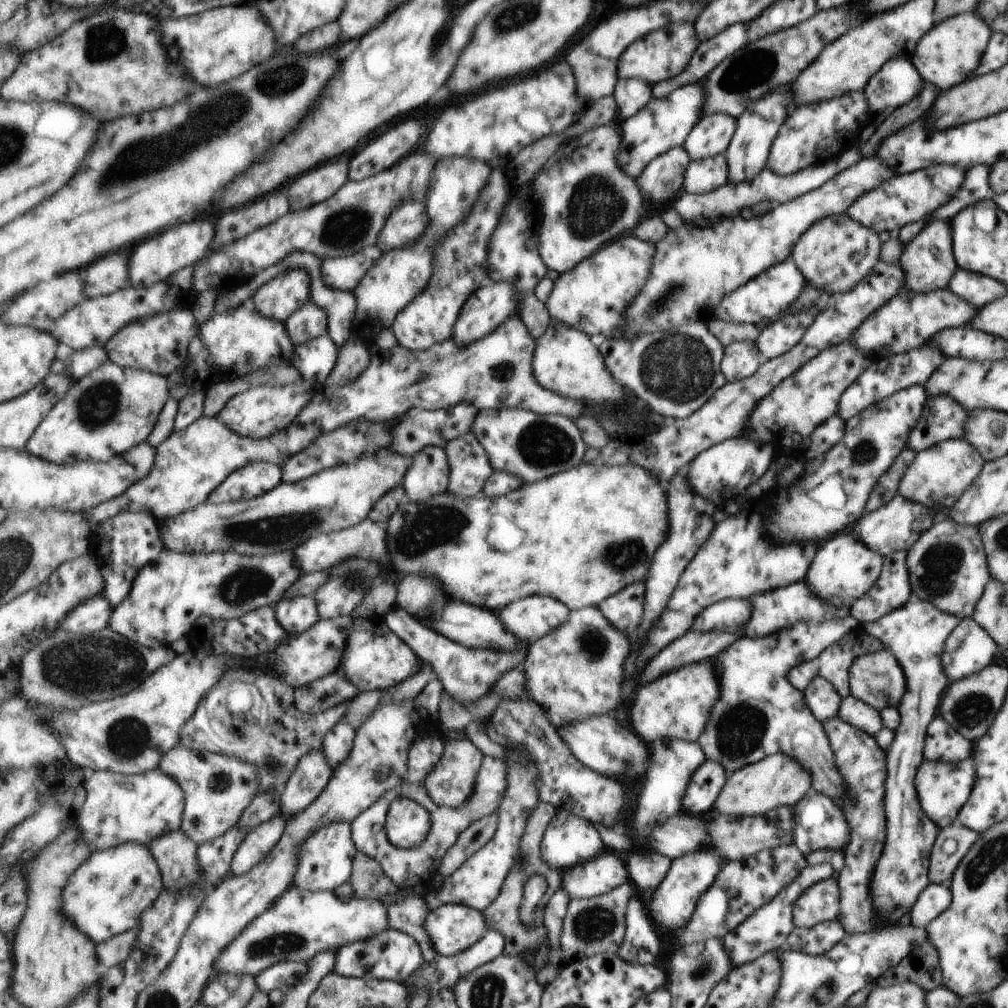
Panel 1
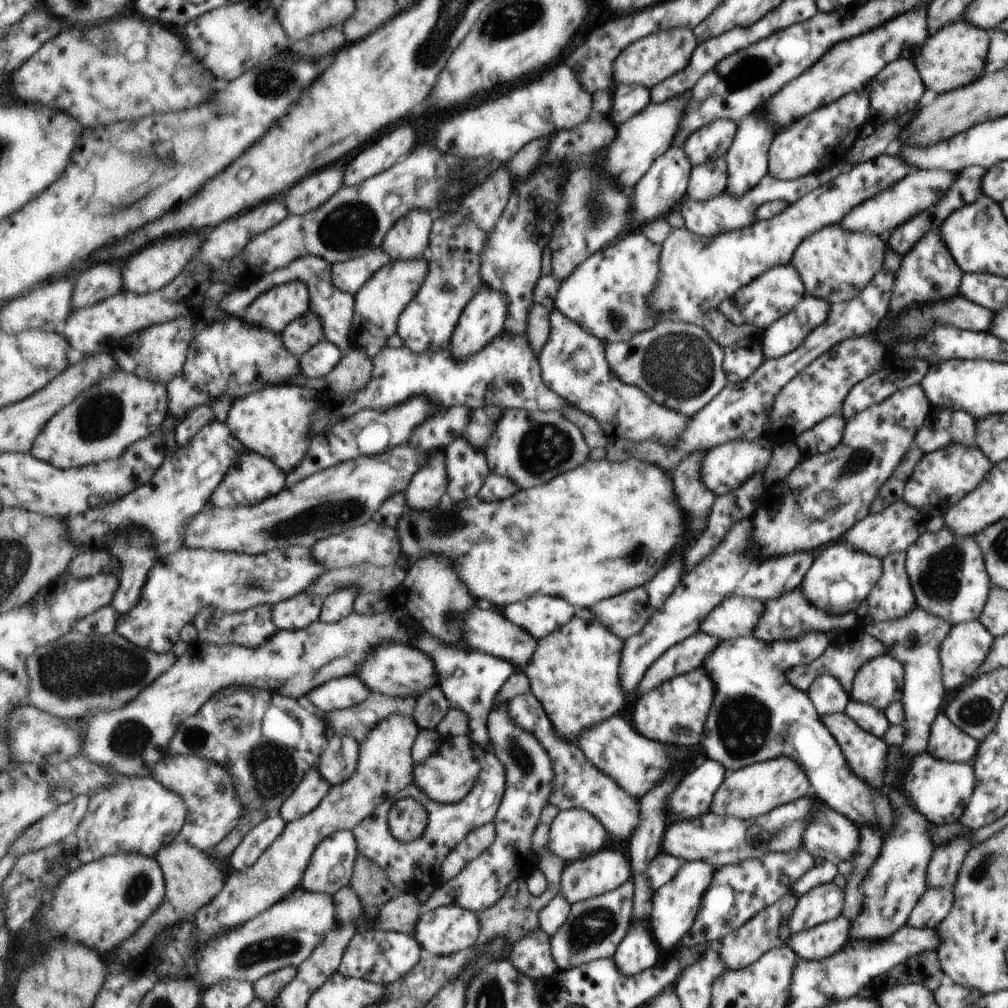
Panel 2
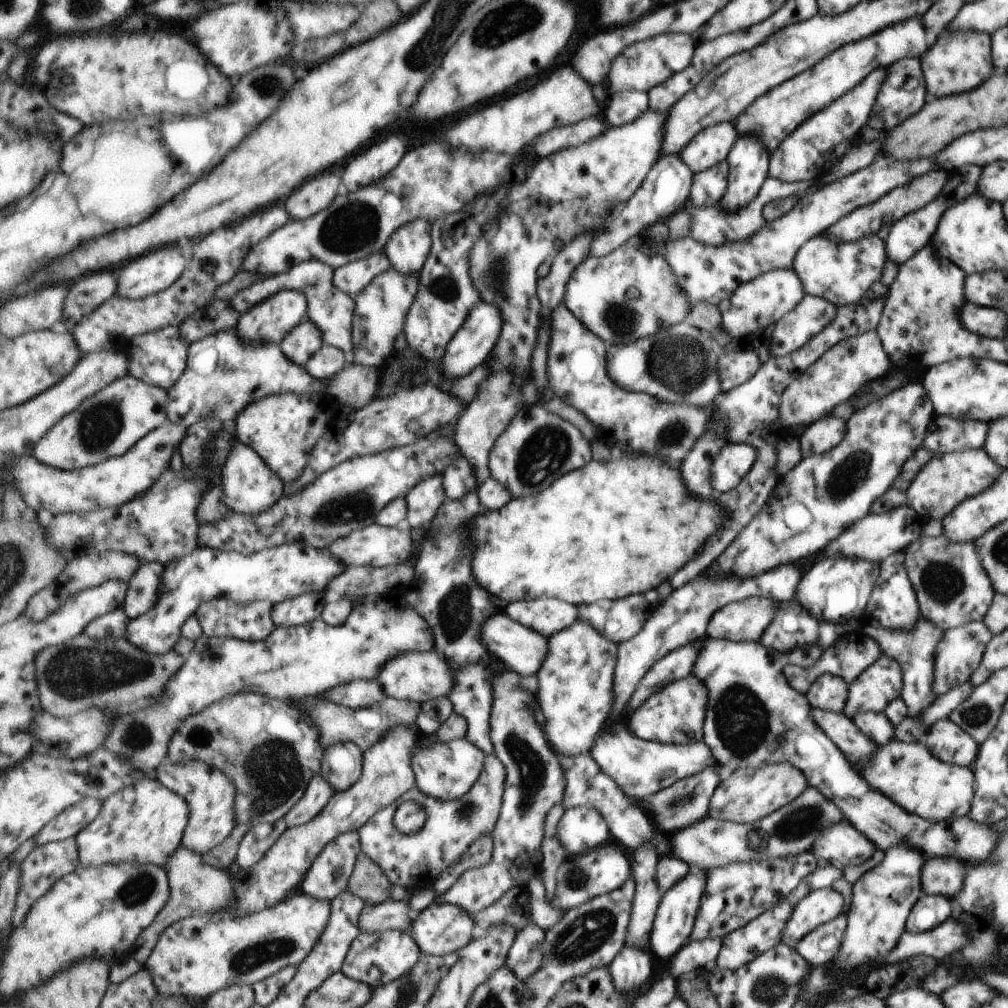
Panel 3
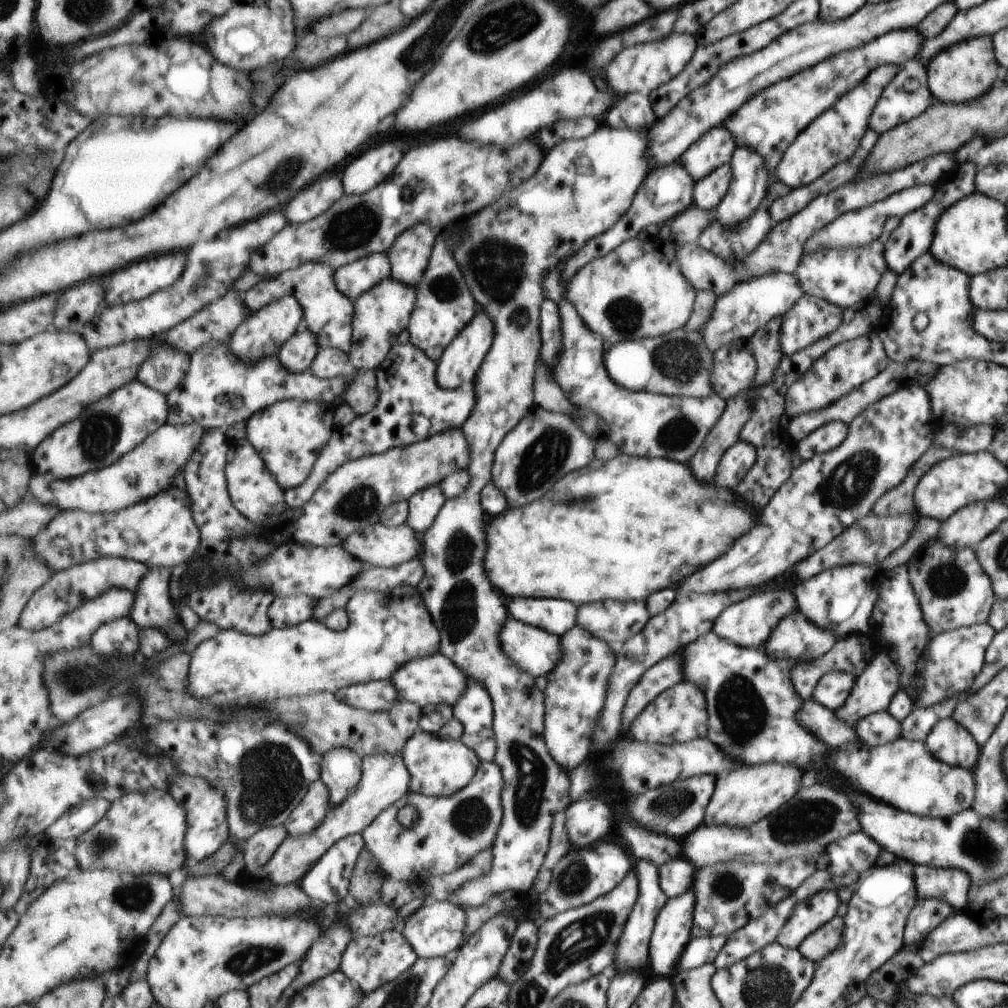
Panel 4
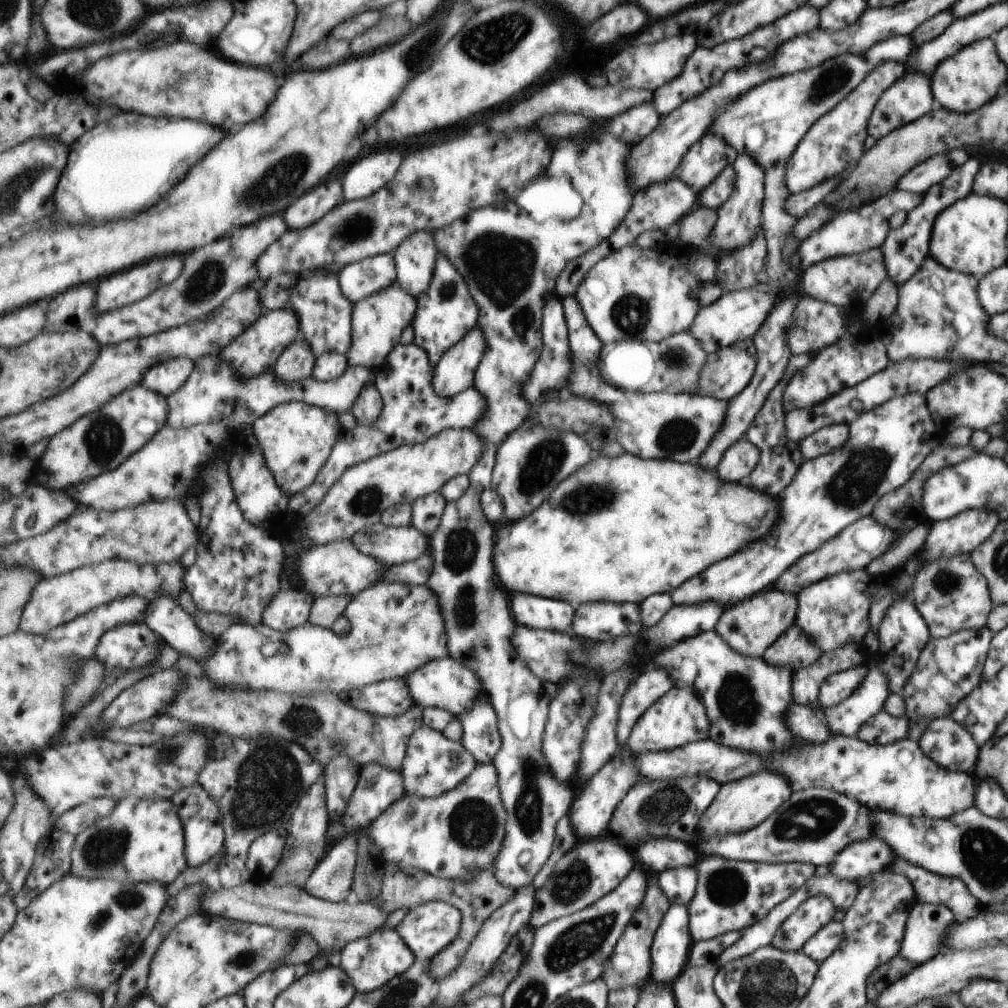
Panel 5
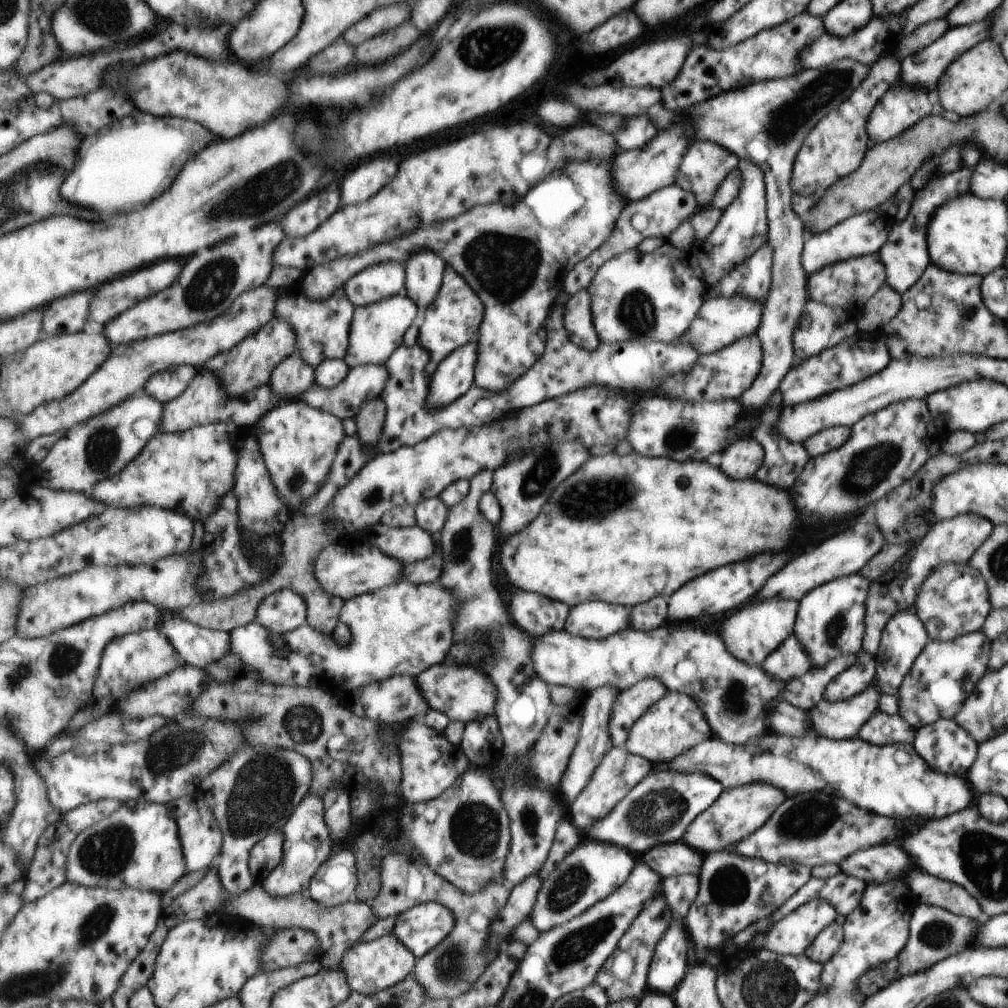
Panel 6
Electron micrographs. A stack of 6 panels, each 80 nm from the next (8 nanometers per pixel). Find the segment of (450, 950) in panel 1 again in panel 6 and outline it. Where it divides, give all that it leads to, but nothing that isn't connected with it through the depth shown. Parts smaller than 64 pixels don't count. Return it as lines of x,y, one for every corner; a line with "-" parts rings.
435,901
415,904
397,918
393,934
413,951
417,960
443,943
456,926
455,913

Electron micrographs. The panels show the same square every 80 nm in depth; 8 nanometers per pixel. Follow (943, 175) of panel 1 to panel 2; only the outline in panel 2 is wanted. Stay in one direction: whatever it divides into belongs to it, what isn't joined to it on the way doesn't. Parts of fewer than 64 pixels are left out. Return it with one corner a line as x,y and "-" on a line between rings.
917,169
915,172
904,176
893,186
886,188
872,199
864,200
863,203
853,207
838,224
843,226
849,233
871,233
881,234
885,230
890,232
899,227
901,223
907,222
912,216
931,208
945,194
945,190
952,186
955,173
941,169

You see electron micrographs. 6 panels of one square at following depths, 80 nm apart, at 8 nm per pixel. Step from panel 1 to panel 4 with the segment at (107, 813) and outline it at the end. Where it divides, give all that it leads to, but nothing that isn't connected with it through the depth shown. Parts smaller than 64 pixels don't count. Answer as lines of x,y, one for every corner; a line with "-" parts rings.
150,789
137,793
127,793
119,800
112,801
105,819
89,829
77,840
76,859
83,870
110,870
123,874
148,875
159,873
169,876
174,870
181,870
189,861
186,851
188,831
187,809
169,791

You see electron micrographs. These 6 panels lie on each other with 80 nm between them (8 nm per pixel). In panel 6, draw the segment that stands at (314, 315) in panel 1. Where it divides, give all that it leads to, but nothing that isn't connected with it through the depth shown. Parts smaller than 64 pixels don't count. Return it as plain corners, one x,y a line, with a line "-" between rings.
297,350
273,371
269,384
276,395
284,395
291,402
303,396
315,382
316,368

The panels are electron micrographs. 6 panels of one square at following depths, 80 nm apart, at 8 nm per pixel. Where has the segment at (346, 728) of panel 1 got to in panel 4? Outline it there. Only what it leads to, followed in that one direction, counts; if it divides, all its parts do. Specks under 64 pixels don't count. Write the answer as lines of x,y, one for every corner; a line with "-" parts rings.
345,747
329,751
322,763
322,779
329,787
331,808
335,808
349,798
362,779
364,760
351,749

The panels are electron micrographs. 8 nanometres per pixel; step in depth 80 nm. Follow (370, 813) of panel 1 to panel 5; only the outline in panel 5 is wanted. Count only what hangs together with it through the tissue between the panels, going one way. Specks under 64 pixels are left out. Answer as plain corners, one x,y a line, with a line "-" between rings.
481,763
457,788
441,796
419,799
406,793
373,822
367,832
381,849
381,856
387,865
395,865
403,870
421,869
441,879
470,882
479,871
495,868
496,858
504,846
507,819
497,767
493,763

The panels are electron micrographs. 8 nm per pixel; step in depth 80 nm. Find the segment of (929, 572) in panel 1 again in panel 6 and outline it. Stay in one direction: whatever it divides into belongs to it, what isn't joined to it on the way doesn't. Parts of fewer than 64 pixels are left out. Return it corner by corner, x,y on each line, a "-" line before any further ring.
942,564
920,586
913,610
933,641
950,641
958,636
979,631
991,614
987,585
977,569
969,564

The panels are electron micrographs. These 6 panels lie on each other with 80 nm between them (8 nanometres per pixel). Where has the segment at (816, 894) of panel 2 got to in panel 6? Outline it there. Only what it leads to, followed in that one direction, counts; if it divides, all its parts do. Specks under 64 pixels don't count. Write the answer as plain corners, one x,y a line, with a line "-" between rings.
820,898
808,900
769,928
761,949
778,955
801,955
812,940
834,922
835,916
836,909
828,901

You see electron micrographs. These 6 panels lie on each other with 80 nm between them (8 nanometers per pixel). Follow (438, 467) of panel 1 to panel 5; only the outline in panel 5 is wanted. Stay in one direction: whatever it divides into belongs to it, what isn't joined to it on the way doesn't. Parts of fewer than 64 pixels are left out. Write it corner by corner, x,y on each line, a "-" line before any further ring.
441,492
417,499
412,504
413,526
421,529
431,540
440,527
447,506
448,502

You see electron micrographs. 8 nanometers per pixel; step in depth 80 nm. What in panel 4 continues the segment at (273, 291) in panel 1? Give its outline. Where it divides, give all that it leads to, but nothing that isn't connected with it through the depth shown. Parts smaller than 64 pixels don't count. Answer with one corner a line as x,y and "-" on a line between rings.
289,295
273,301
270,305
254,311
248,319
236,330
229,344
237,357
247,363
254,363
271,355
277,355
299,328
304,326
303,305
296,296

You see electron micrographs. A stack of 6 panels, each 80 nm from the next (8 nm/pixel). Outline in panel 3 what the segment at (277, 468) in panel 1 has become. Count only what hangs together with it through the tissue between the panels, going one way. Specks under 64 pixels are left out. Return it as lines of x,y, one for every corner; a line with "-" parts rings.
239,440
232,446
226,458
222,470
222,487
226,505
235,513
244,515
260,515
277,504
277,501
280,501
286,494
284,491
286,483
267,464
264,457

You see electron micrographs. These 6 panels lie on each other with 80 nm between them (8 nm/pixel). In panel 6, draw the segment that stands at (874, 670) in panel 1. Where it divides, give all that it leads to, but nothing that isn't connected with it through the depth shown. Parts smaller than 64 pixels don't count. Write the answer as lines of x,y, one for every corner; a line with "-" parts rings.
869,685
851,699
830,703
822,701
808,711
813,735
831,740
857,737
857,731
877,711
882,694
877,685

